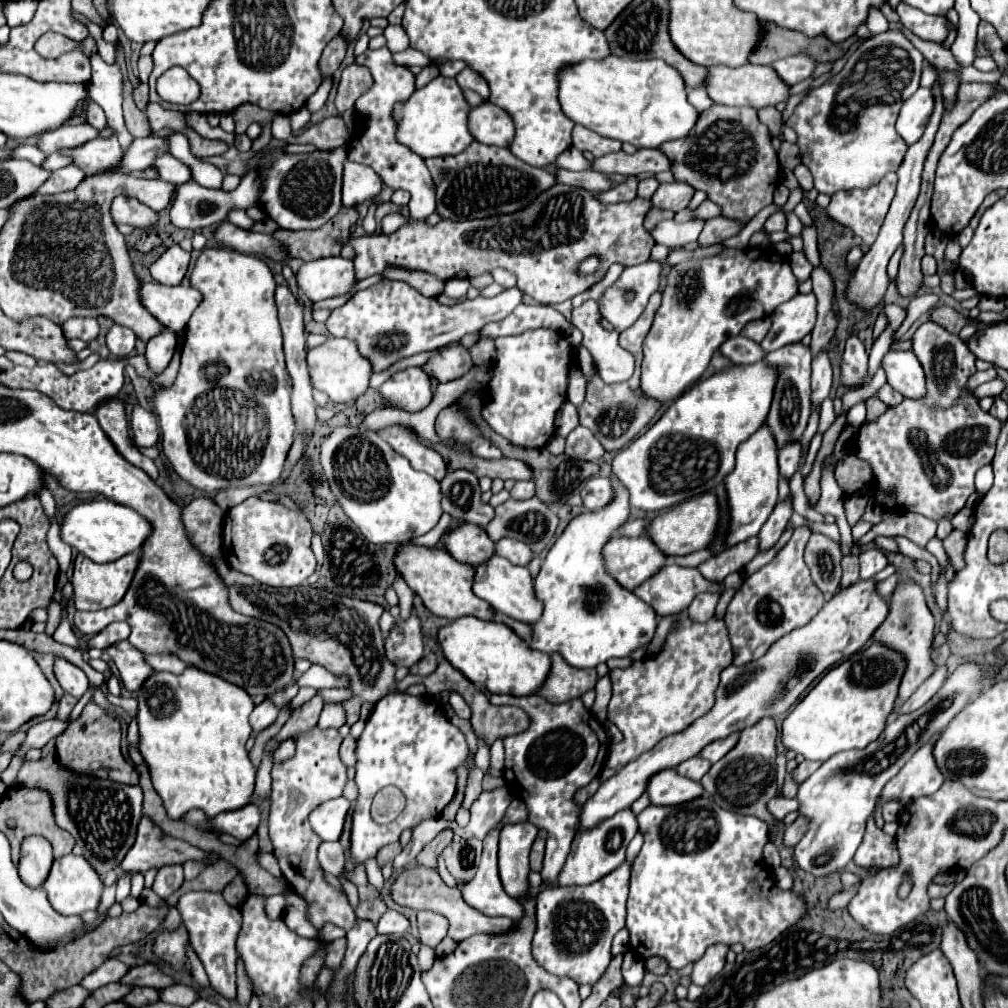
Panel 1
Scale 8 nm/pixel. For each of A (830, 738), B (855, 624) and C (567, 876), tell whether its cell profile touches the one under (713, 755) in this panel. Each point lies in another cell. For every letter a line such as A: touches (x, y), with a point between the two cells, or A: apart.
A: apart
B: touches (716, 739)
C: apart

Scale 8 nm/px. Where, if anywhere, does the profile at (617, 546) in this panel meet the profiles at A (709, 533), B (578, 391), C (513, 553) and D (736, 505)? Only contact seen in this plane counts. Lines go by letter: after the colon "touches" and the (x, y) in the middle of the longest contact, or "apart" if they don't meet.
A: touches (659, 547)
B: apart
C: apart
D: apart

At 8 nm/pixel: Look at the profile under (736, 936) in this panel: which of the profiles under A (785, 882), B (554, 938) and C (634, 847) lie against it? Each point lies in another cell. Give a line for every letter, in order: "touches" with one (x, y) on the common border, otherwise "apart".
A: touches (777, 885)
B: touches (627, 895)
C: touches (642, 844)

